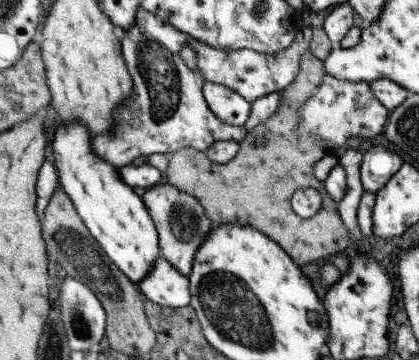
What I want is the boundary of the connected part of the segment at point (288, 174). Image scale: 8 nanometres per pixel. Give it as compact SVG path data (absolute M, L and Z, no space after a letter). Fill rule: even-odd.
M309 50L304 51L299 62L299 73L296 78L284 89L283 98L279 109L264 123L256 128L250 129L239 142L238 154L231 161L224 164L213 163L203 152L194 148L180 148L176 152L168 153L167 169L164 171L165 181L172 186L191 194L200 201L205 208L208 219L215 225L238 224L238 226L252 226L264 236L274 240L288 255L292 257L295 264L301 267L314 261L330 260L334 254L344 251L350 247L350 232L346 230L340 214L338 214L337 202L329 195L323 181L318 180L313 173L313 166L324 154L335 156L335 150L330 152L322 146L321 142L314 139L312 135L299 137L299 124L303 104L319 89L323 81L325 70L323 61L316 58ZM300 187L312 187L322 195L322 208L312 219L298 217L291 207L291 198L294 191Z

